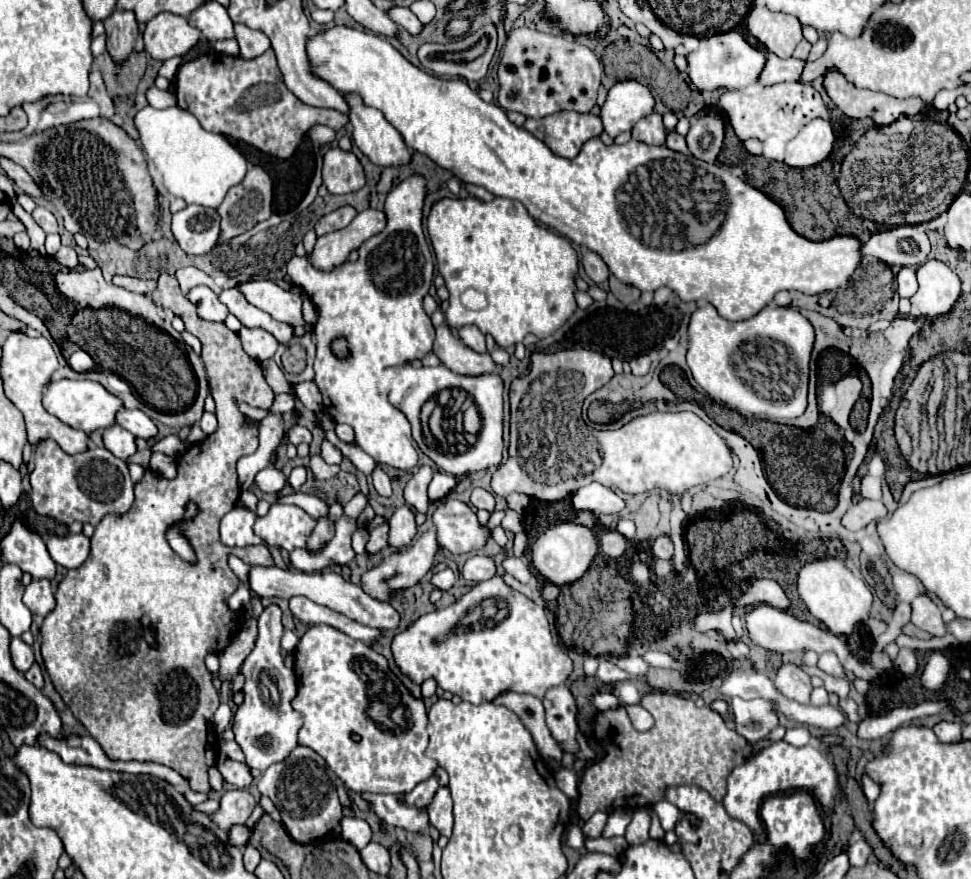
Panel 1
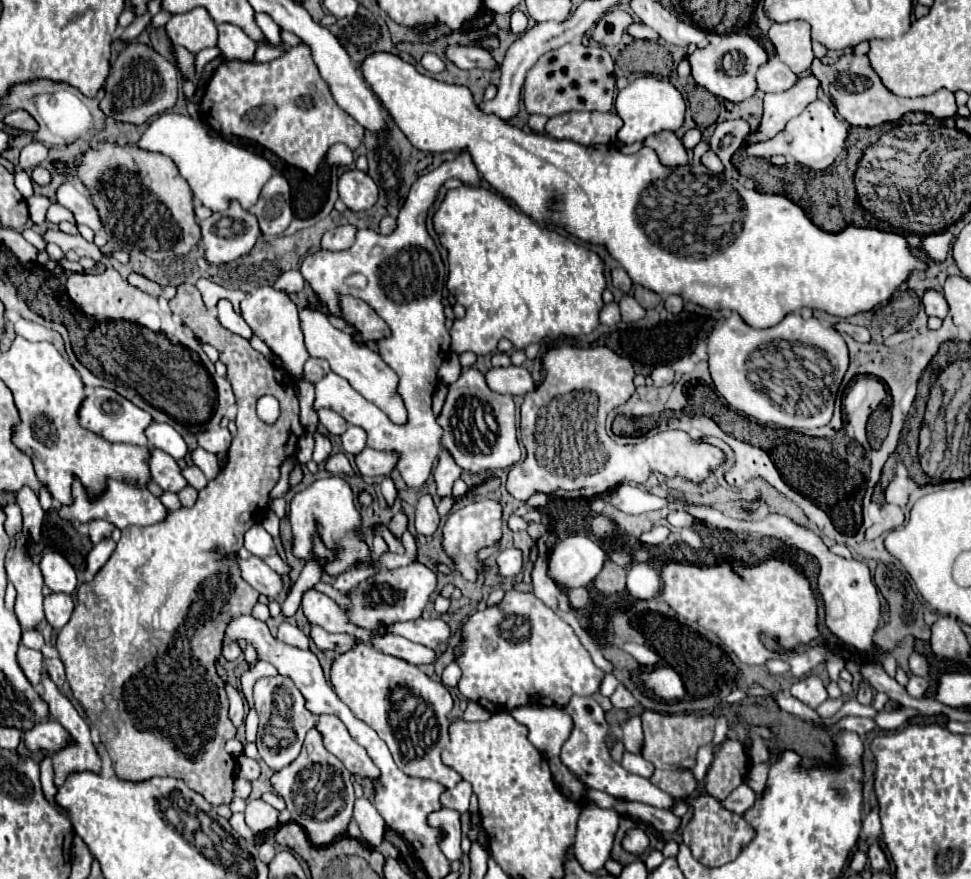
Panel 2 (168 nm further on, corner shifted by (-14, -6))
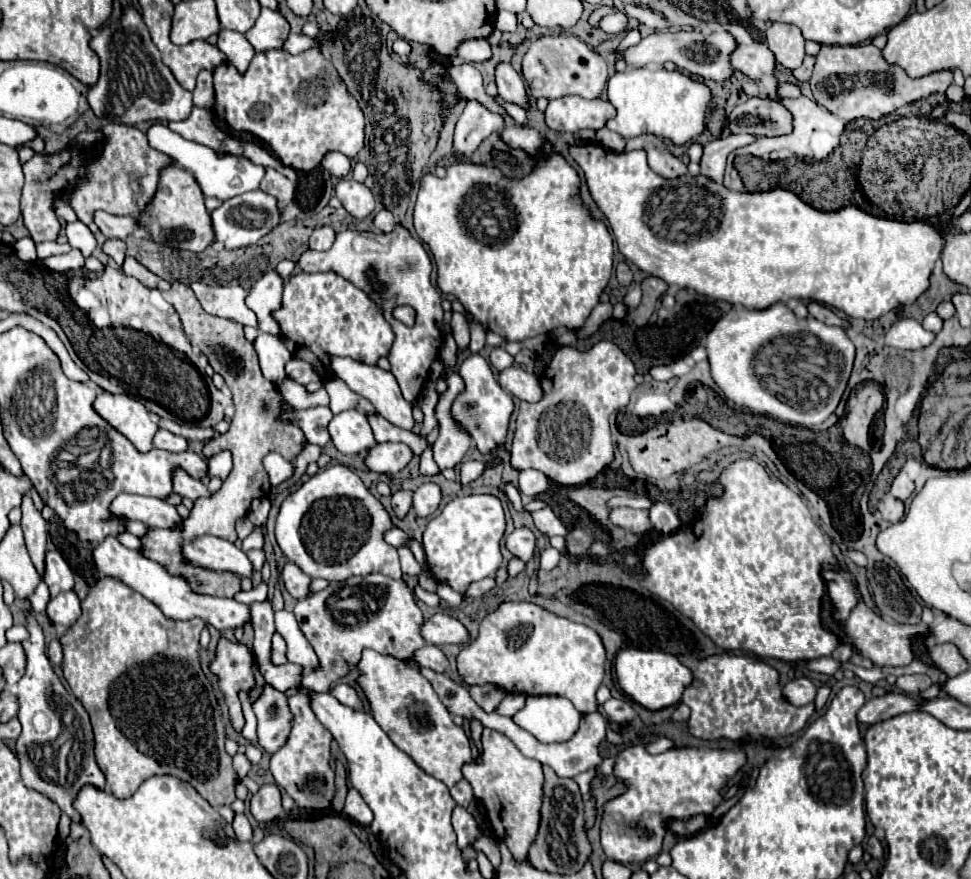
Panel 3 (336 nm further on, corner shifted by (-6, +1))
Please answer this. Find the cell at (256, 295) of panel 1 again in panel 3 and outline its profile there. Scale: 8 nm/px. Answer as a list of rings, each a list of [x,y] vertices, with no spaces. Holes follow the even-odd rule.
[[[329,356],[329,368],[331,368],[335,378],[343,380],[353,392],[367,398],[385,420],[389,420],[391,424],[405,428],[405,430],[413,428],[415,422],[413,422],[413,416],[411,416],[411,404],[405,402],[405,398],[401,396],[399,384],[389,370],[383,370],[379,366],[369,366],[365,362],[355,360],[355,358],[341,358],[341,356]]]

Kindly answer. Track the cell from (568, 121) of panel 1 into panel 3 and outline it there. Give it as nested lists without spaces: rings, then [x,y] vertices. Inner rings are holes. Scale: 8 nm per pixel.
[[[565,96],[551,100],[545,110],[545,122],[557,132],[579,132],[585,128],[599,130],[607,120],[615,118],[615,108],[607,100],[583,100],[579,96]]]

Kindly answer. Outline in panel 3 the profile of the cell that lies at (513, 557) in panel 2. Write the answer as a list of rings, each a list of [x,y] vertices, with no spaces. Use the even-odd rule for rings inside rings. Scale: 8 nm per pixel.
[[[517,528],[515,532],[511,532],[507,536],[505,546],[515,558],[527,562],[533,556],[533,550],[535,550],[535,536],[529,528]]]

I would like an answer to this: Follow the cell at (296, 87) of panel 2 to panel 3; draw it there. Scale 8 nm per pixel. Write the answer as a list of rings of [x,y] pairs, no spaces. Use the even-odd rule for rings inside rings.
[[[317,48],[305,50],[303,54],[297,56],[291,56],[289,52],[283,50],[257,52],[247,72],[243,74],[239,74],[239,70],[231,66],[231,62],[223,62],[213,70],[213,86],[215,86],[213,114],[217,118],[223,118],[231,128],[249,132],[267,142],[279,156],[279,160],[293,170],[303,170],[303,172],[313,170],[321,162],[321,158],[331,150],[355,158],[357,152],[363,148],[365,140],[363,112],[357,106],[355,98],[347,92],[335,66]]]

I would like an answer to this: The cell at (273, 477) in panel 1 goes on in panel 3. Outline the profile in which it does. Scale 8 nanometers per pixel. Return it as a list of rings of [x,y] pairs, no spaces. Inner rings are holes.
[[[333,464],[321,468],[285,496],[277,516],[275,536],[283,554],[311,578],[333,582],[369,572],[401,578],[397,548],[383,542],[387,528],[391,528],[389,514],[381,502],[371,496],[361,478],[347,466]],[[311,508],[313,514],[309,514]]]

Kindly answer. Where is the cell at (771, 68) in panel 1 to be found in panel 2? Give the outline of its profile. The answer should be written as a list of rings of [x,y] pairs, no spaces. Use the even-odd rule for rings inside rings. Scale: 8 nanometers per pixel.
[[[771,57],[765,65],[759,67],[755,79],[757,79],[757,87],[763,93],[787,91],[791,85],[797,83],[797,75],[793,75],[793,71],[775,57]]]

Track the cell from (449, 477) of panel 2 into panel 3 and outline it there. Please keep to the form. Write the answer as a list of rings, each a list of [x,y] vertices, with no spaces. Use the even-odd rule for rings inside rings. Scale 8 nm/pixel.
[[[453,372],[447,378],[447,392],[439,398],[437,408],[435,408],[435,416],[439,422],[439,438],[433,444],[433,460],[439,466],[439,470],[443,472],[445,468],[455,468],[463,462],[463,456],[469,452],[471,448],[471,438],[465,430],[461,430],[457,426],[457,422],[451,418],[449,414],[449,406],[455,400],[455,396],[463,390],[463,380],[457,372]]]

